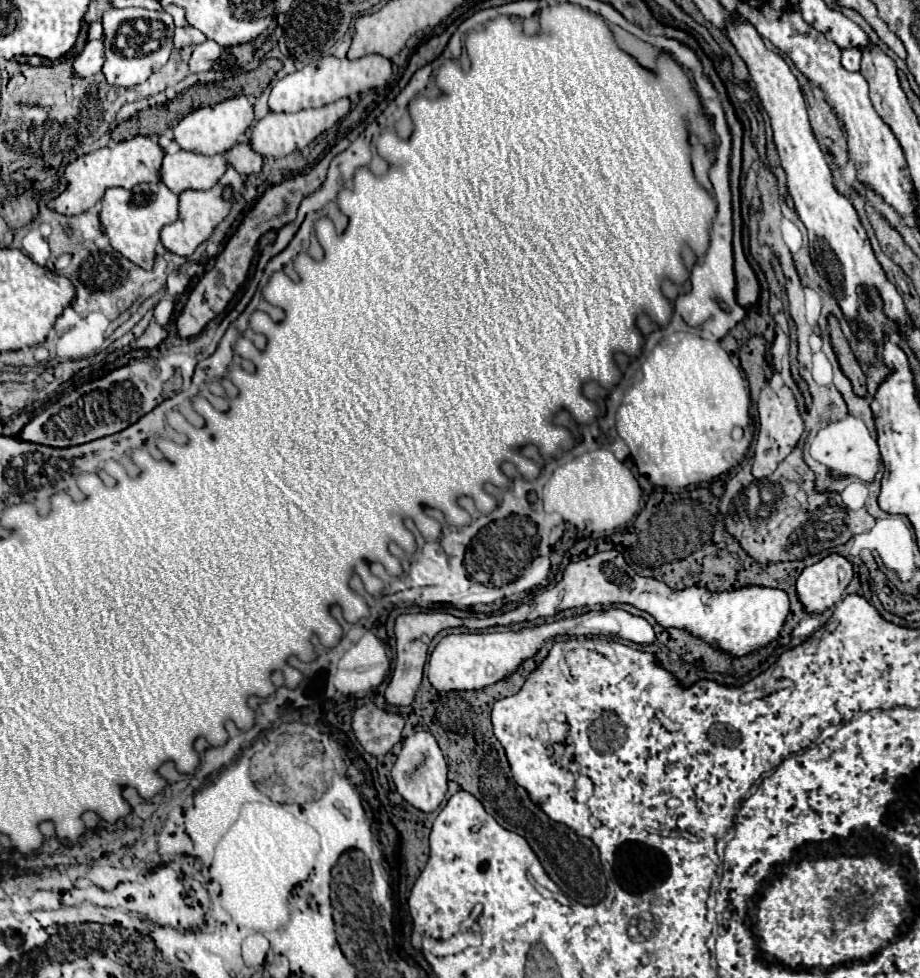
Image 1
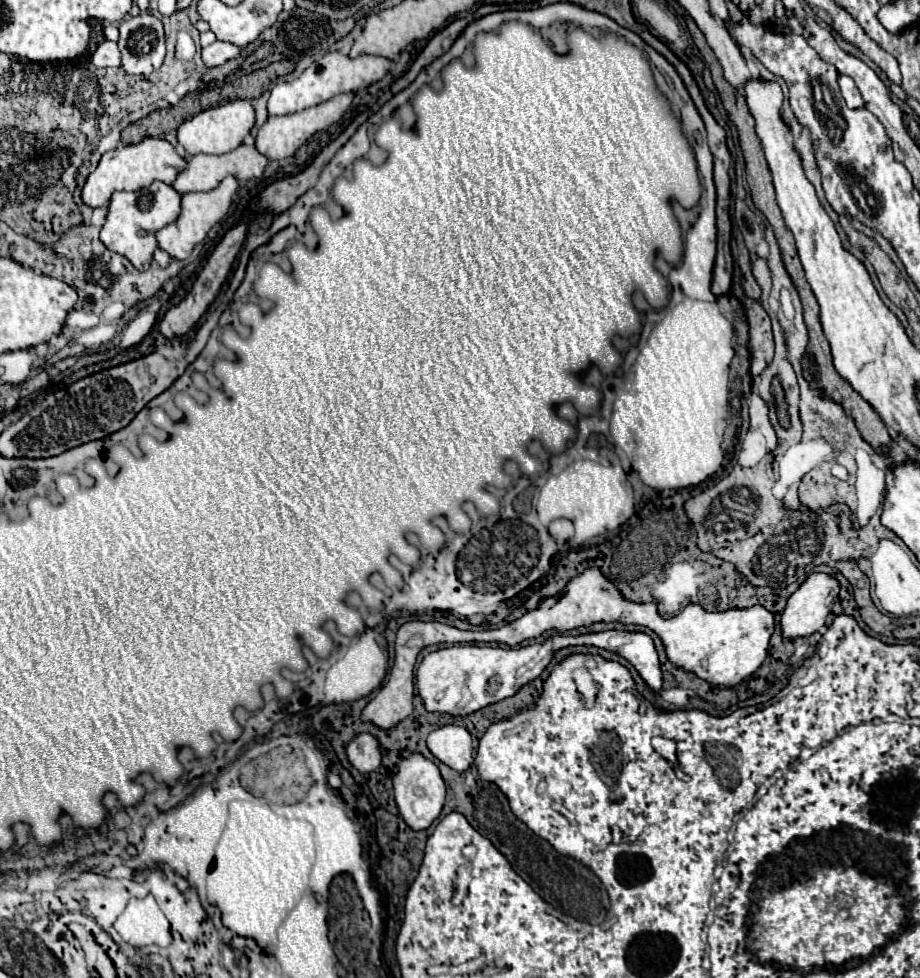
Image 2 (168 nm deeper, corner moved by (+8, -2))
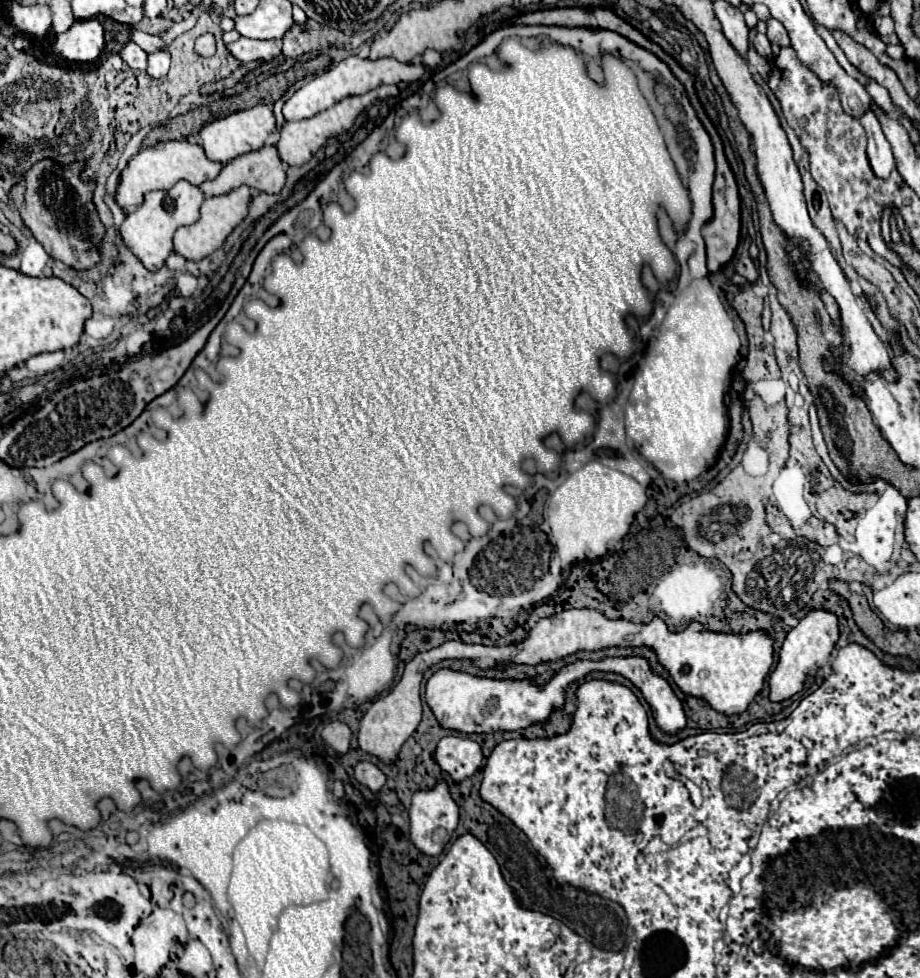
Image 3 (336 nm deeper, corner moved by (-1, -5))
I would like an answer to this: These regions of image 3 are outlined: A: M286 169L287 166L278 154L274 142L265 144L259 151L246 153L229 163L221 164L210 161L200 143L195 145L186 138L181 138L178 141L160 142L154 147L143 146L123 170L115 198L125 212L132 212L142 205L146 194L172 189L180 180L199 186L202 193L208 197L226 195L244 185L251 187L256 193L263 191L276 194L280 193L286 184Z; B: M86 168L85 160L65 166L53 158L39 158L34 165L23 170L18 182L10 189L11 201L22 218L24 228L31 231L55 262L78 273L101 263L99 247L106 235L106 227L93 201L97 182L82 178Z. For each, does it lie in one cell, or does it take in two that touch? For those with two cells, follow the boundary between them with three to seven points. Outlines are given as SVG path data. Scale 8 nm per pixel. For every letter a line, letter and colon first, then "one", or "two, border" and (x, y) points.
A: two, border (223, 164), (216, 176), (205, 180), (199, 186)
B: one

